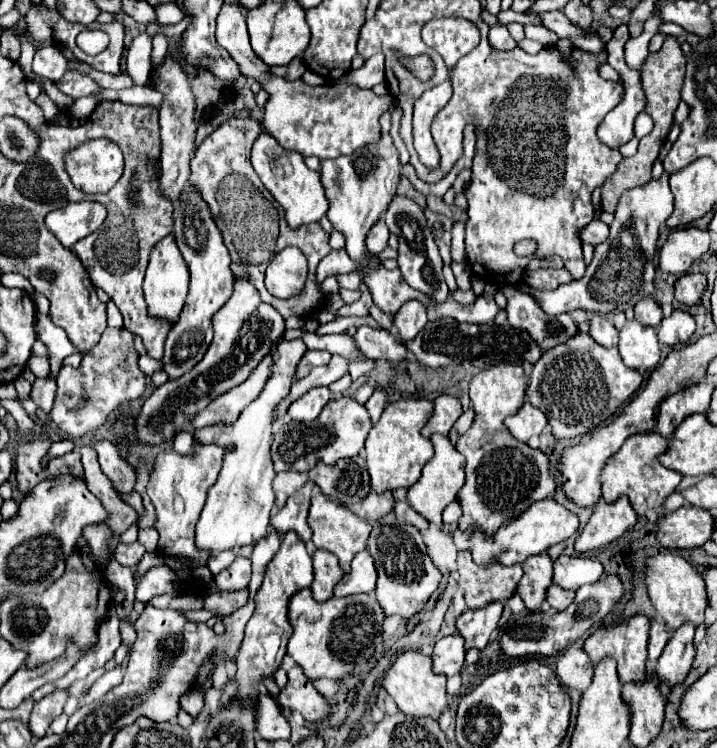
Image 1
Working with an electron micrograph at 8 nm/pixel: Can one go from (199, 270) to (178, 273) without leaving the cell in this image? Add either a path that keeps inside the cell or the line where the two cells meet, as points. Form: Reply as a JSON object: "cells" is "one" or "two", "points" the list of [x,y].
{"cells":"two","points":[[170,328],[177,324],[180,314],[186,305],[190,285],[190,273],[173,234]]}

